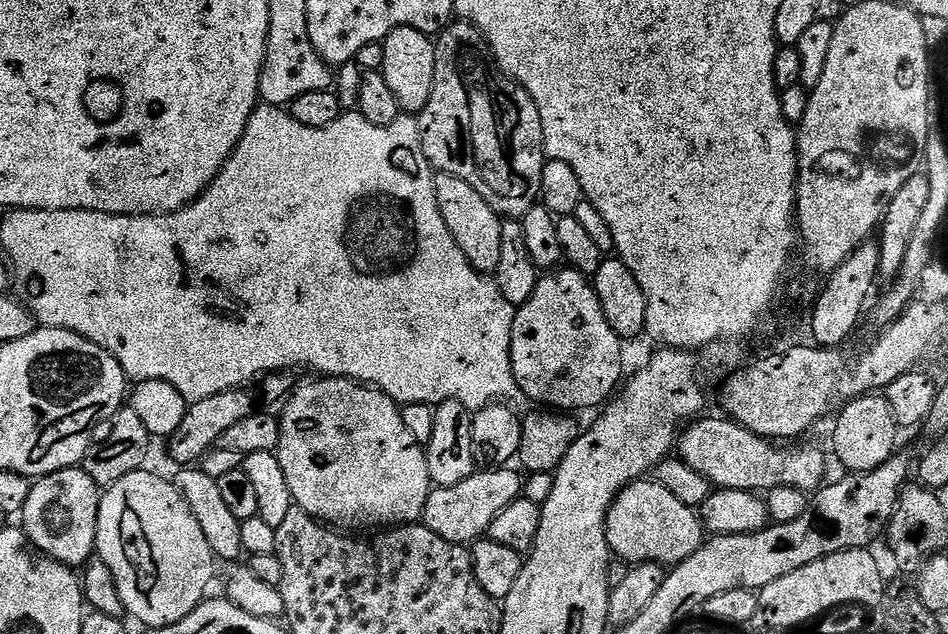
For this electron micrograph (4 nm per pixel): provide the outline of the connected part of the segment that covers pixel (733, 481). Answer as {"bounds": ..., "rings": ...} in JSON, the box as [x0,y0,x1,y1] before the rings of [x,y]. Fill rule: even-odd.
{"bounds":[678,419,828,494],"rings":[[[697,419],[691,426],[683,429],[678,440],[678,456],[694,470],[698,470],[698,474],[706,477],[716,488],[764,494],[770,488],[790,486],[802,490],[805,494],[812,494],[825,483],[824,471],[827,470],[828,464],[824,461],[822,449],[811,448],[808,444],[802,445],[801,448],[781,446],[746,430],[734,420],[704,419]]]}

